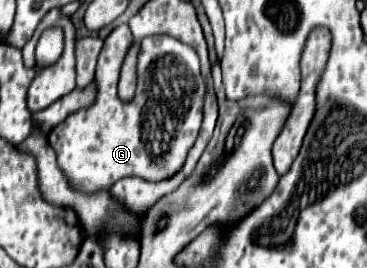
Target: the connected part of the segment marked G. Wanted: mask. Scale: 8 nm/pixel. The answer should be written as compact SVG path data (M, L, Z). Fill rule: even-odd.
M120 24L108 34L96 66L94 104L72 112L48 134L48 142L58 156L58 166L74 190L94 194L108 190L126 176L138 176L148 182L172 178L184 166L188 150L200 134L206 82L200 74L200 60L194 48L170 36L150 36L142 40L138 62L138 76L142 76L142 80L138 82L136 98L124 104L116 88L120 66L130 44L132 34L128 24Z

